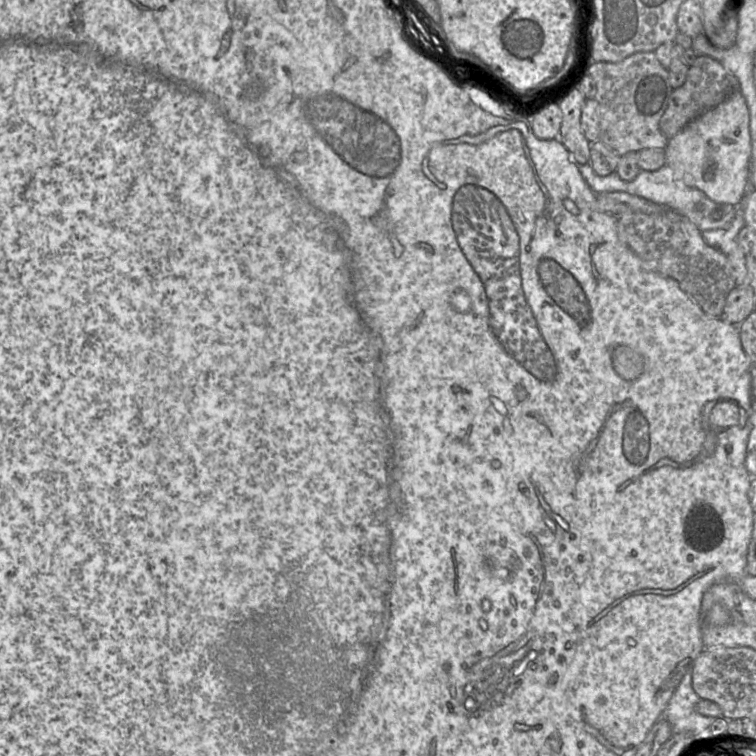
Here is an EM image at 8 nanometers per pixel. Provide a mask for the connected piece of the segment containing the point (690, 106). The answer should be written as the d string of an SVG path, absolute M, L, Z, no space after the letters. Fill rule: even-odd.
M699 55L690 64L683 85L672 91L667 109L660 119L660 130L669 138L675 136L691 121L715 108L735 92L740 92L737 78L714 56Z

